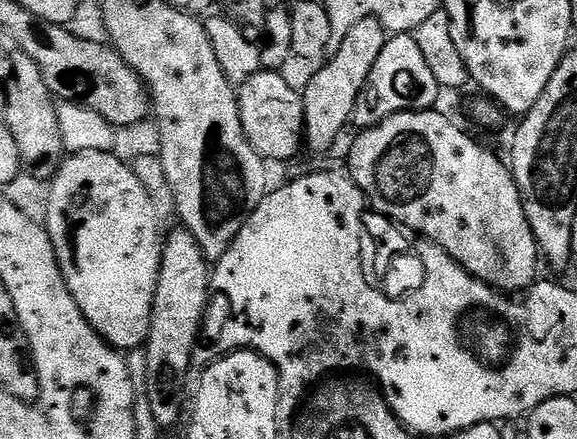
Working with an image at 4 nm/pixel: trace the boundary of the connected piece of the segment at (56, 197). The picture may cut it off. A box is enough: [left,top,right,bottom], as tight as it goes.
[44,151,163,352]

